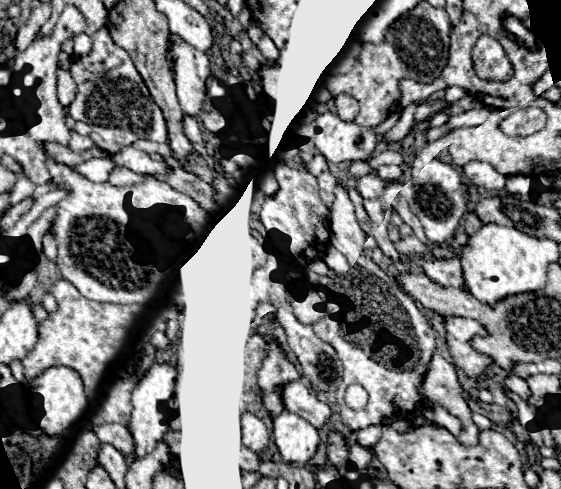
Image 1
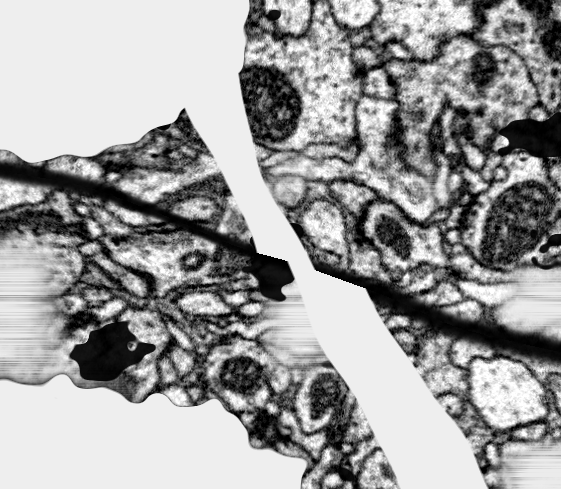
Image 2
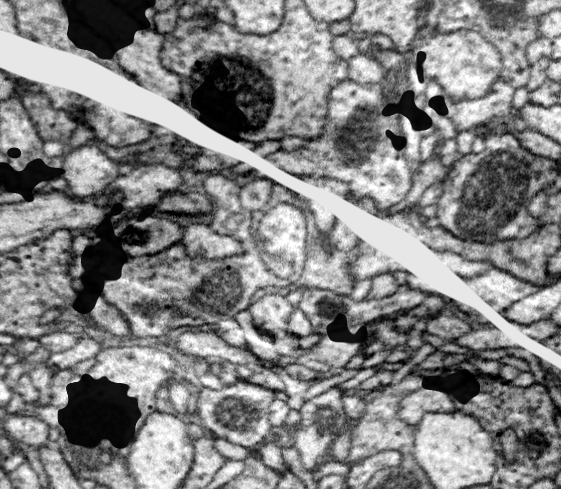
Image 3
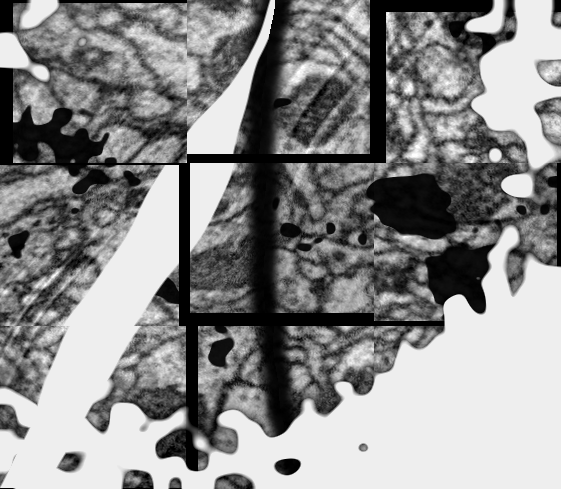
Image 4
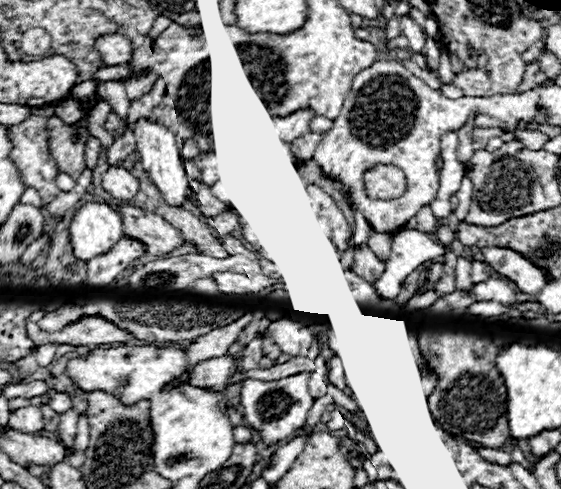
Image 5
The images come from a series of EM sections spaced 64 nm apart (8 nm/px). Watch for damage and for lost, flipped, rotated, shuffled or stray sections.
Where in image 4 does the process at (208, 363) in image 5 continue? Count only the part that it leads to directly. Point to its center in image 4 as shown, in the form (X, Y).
(251, 372)

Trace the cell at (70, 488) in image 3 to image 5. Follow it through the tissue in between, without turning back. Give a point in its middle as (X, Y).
(69, 488)

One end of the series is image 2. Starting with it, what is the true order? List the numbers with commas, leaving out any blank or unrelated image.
2, 3, 4, 1, 5

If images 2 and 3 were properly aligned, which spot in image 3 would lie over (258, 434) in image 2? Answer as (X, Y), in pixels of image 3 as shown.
(257, 467)

